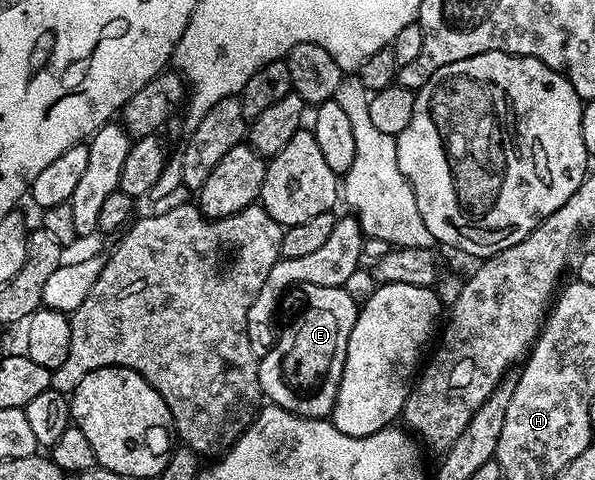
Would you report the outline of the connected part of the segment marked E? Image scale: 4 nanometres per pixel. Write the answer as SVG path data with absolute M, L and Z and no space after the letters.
M303 284L302 292L304 295L300 298L300 311L296 314L296 319L289 324L288 327L279 331L276 345L270 348L270 352L266 352L264 358L259 359L260 364L260 392L261 395L271 405L281 406L282 409L288 410L292 414L297 414L299 418L322 418L327 419L332 413L334 404L336 403L336 397L338 396L338 388L340 387L340 381L342 380L342 372L344 371L344 365L346 364L346 352L348 351L348 345L350 344L350 332L354 328L356 323L356 316L358 313L358 304L350 296L350 292L346 292L342 286L323 286L322 284Z

